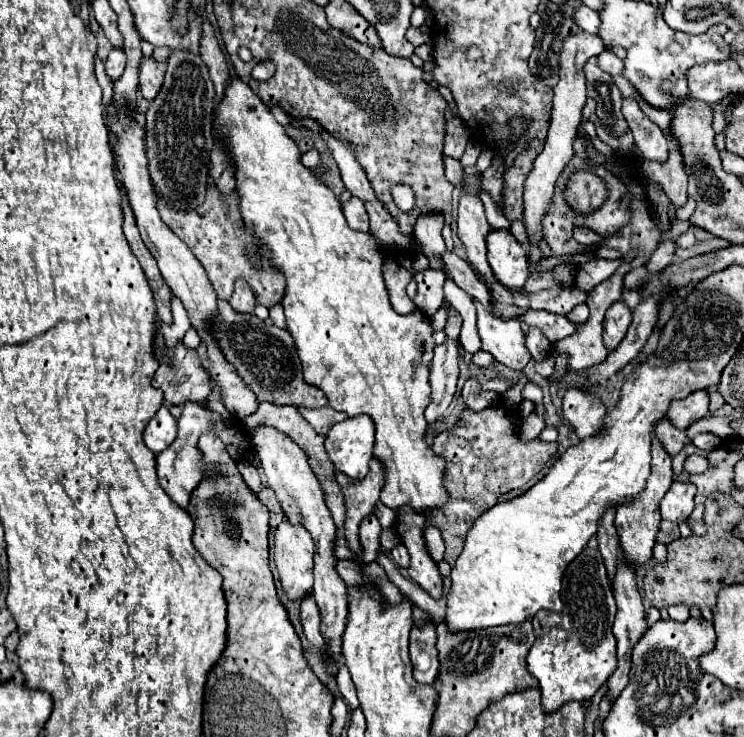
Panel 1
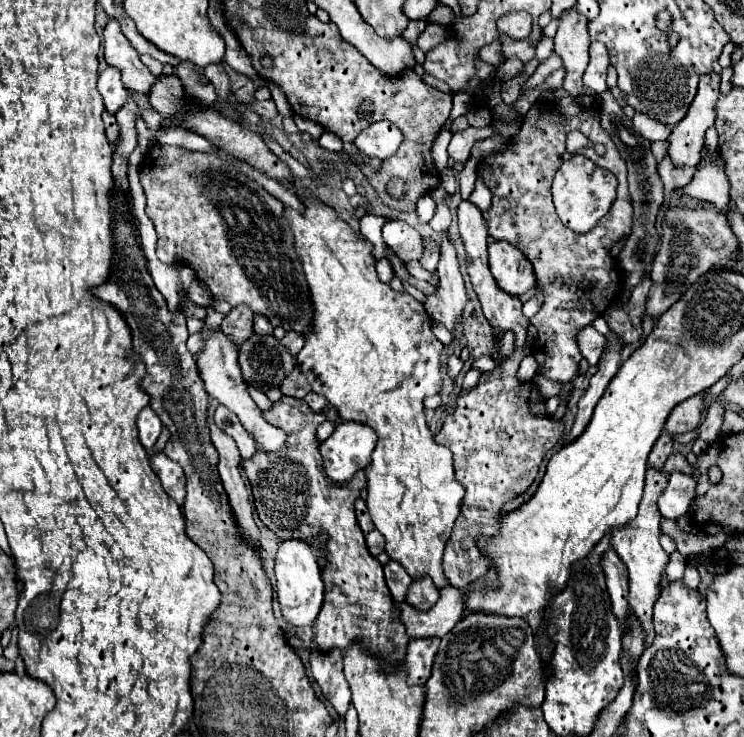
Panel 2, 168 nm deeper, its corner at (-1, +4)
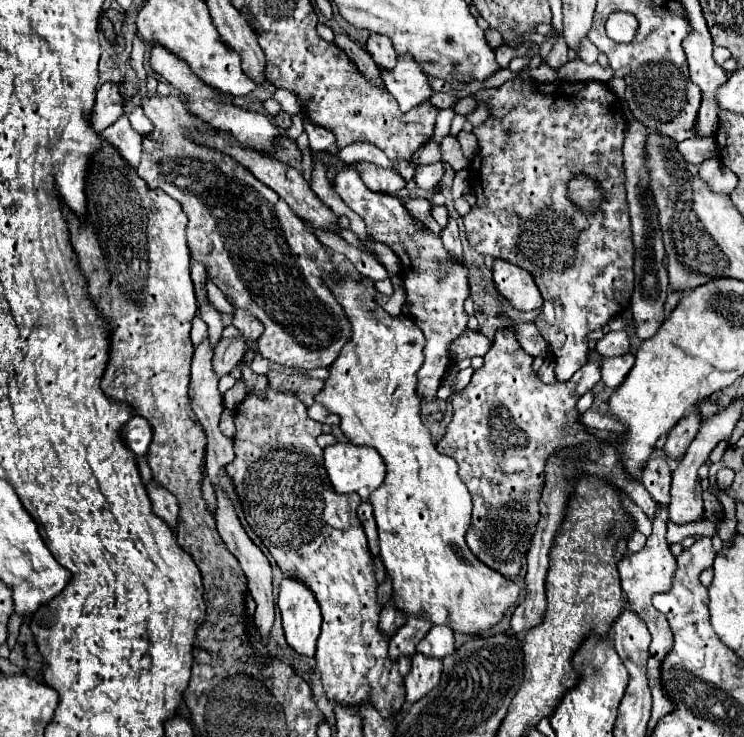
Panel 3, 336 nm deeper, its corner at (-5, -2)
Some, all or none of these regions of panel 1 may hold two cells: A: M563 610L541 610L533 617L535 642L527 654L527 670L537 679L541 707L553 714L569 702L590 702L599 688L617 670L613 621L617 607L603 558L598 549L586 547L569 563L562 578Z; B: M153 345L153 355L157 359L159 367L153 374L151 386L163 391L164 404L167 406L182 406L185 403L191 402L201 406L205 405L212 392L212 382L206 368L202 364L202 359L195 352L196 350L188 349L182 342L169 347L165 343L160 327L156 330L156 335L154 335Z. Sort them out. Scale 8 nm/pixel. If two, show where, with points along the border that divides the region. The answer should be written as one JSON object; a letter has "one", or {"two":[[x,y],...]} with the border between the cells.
{"A":"one","B":"one"}

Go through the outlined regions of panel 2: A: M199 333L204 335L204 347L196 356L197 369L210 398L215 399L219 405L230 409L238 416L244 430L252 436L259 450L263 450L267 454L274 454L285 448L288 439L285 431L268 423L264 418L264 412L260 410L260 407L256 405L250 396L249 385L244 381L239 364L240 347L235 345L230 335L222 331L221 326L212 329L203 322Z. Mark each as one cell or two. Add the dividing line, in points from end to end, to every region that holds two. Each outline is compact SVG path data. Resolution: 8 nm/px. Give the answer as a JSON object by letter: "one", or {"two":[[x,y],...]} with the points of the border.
{"A":"one"}

